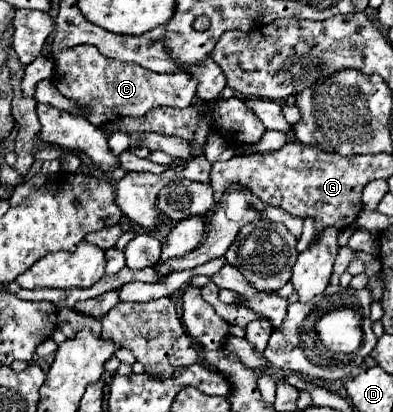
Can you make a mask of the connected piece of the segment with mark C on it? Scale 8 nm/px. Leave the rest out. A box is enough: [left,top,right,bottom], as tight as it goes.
[53,45,197,127]

